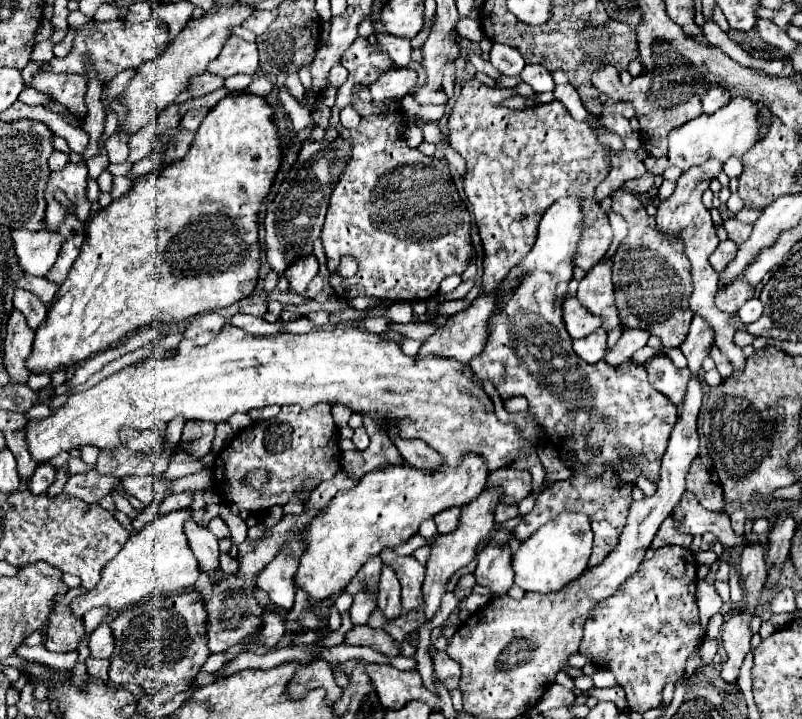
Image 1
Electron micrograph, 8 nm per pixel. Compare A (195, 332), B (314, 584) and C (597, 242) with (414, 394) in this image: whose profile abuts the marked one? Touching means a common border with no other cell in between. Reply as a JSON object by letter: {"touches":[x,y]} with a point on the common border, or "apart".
{"A":{"touches":[209,341]},"B":{"touches":[464,456]},"C":{"touches":[443,356]}}

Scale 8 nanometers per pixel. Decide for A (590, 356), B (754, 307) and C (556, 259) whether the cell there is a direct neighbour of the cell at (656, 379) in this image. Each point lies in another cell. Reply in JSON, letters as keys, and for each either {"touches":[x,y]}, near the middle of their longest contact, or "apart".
{"A":"apart","B":"apart","C":{"touches":[657,389]}}

